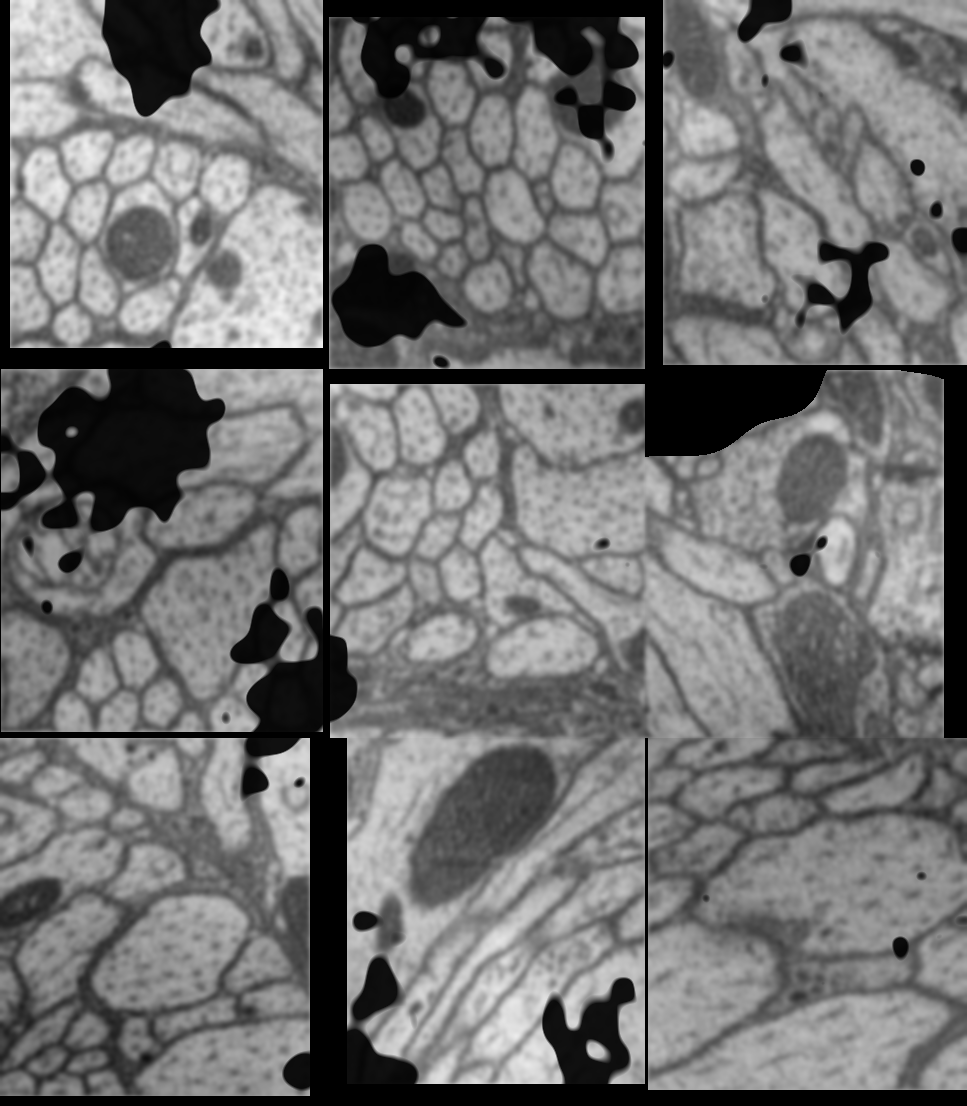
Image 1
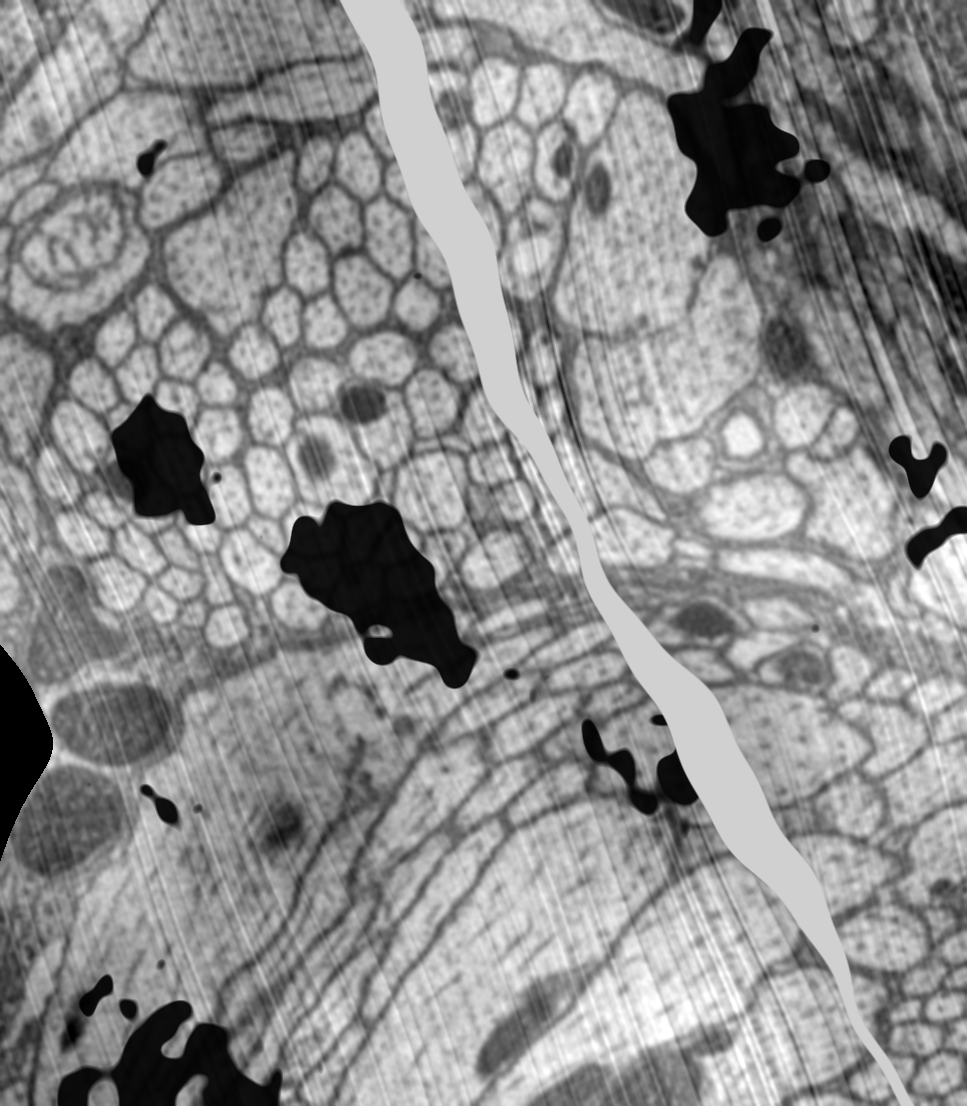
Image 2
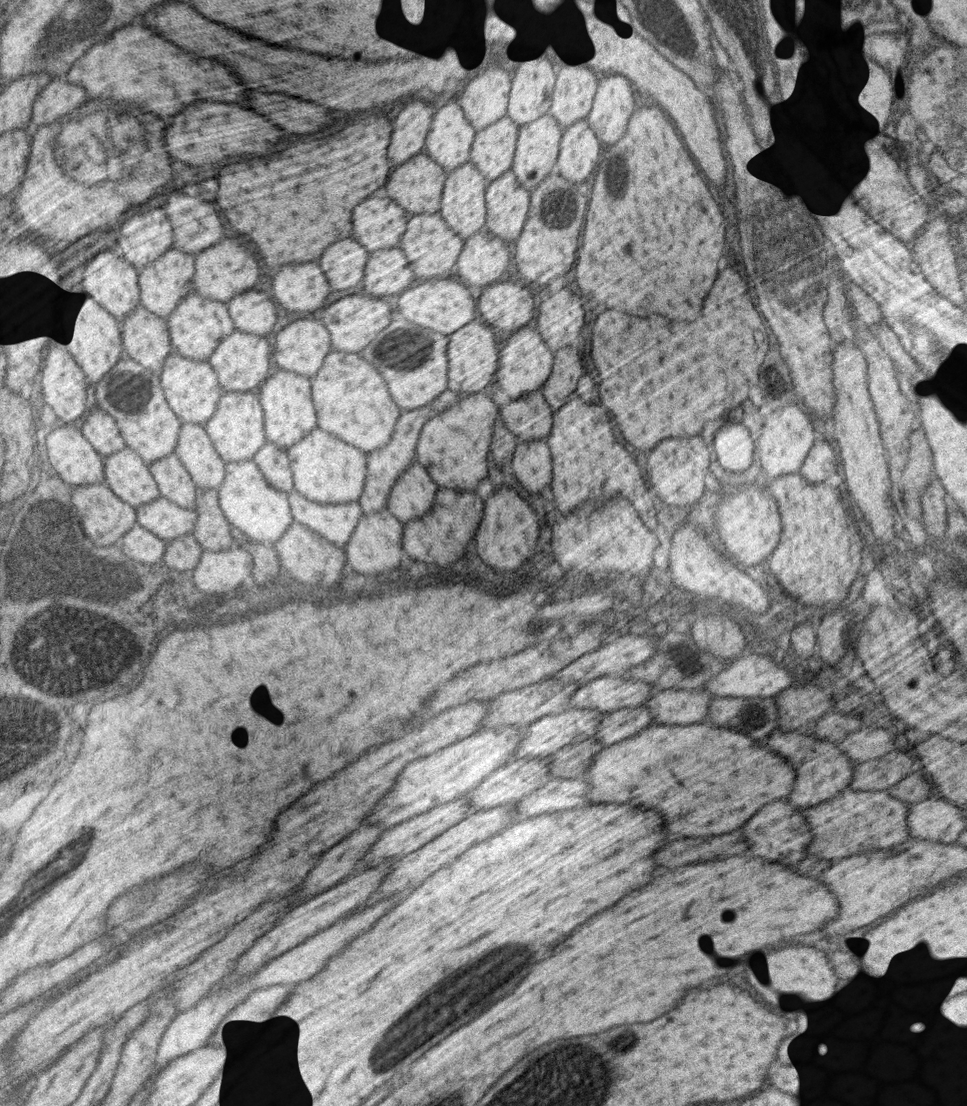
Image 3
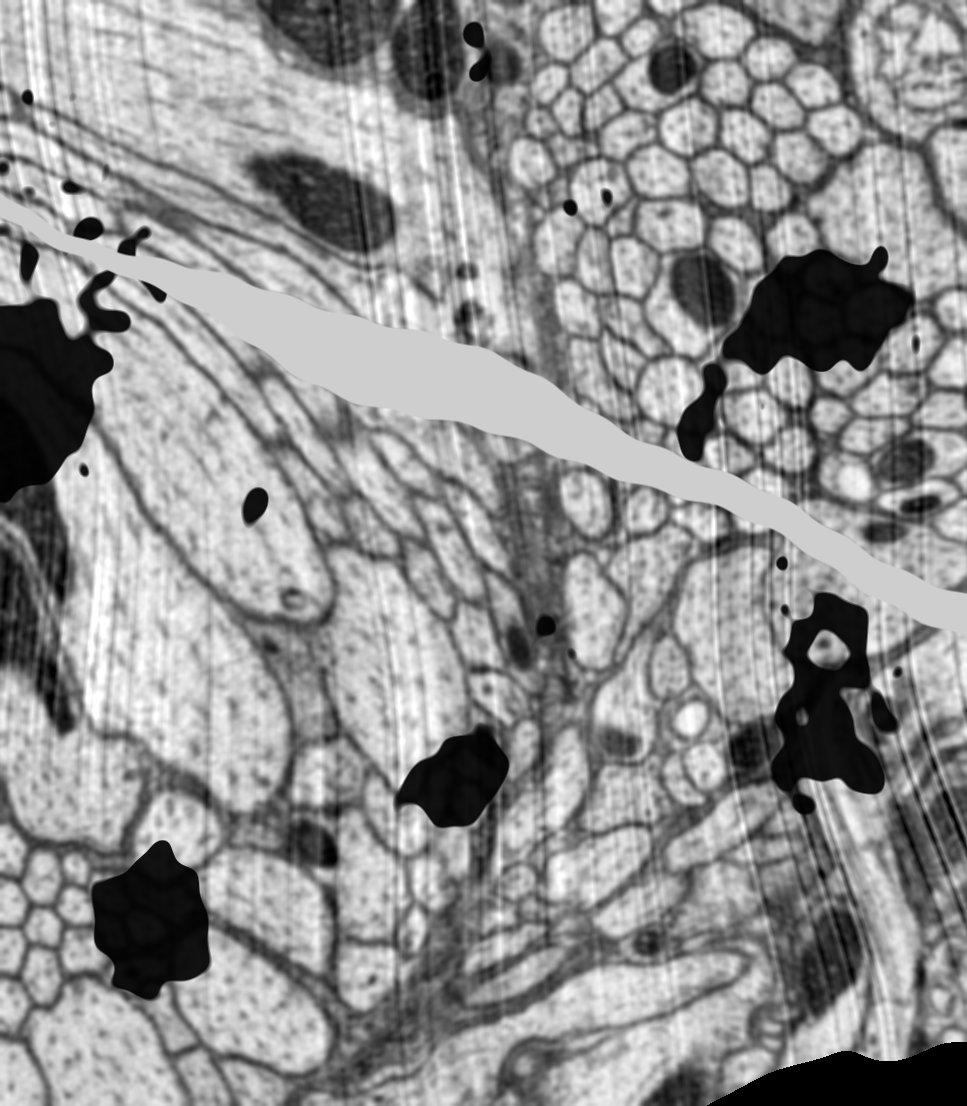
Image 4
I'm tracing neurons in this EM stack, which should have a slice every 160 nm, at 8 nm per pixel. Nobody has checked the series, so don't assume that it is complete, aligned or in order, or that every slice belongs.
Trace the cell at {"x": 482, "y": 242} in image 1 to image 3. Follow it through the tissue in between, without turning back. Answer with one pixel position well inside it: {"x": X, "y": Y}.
{"x": 212, "y": 534}

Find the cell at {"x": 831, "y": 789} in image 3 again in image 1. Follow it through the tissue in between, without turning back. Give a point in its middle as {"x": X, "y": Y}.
{"x": 32, "y": 825}

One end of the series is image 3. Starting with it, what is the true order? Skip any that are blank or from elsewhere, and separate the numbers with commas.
3, 2, 4, 1

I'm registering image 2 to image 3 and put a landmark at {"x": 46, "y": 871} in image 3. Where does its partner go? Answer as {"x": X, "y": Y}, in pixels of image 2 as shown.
{"x": 120, "y": 939}

